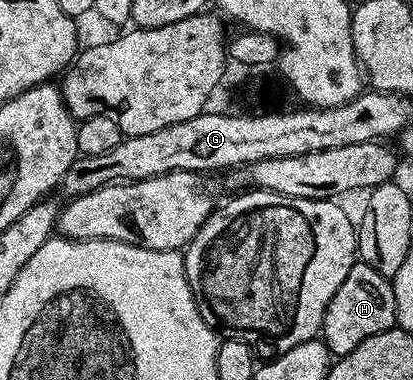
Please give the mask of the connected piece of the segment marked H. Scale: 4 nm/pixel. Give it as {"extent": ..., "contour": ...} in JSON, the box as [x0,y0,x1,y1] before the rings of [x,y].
{"extent":[320,260,397,358],"contour":[[[358,260],[351,271],[347,271],[347,279],[339,283],[339,291],[331,295],[331,303],[327,303],[325,308],[320,336],[330,354],[339,358],[355,351],[355,347],[359,347],[363,339],[371,339],[371,335],[379,335],[396,325],[397,304],[392,280],[379,275],[379,271],[371,268],[366,261]]]}

